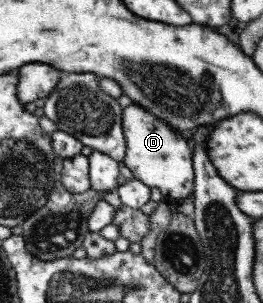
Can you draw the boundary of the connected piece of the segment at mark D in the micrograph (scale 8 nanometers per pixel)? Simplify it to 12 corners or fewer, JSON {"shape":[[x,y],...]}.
{"shape":[[122,110],[133,178],[172,204],[193,192],[186,135]]}

